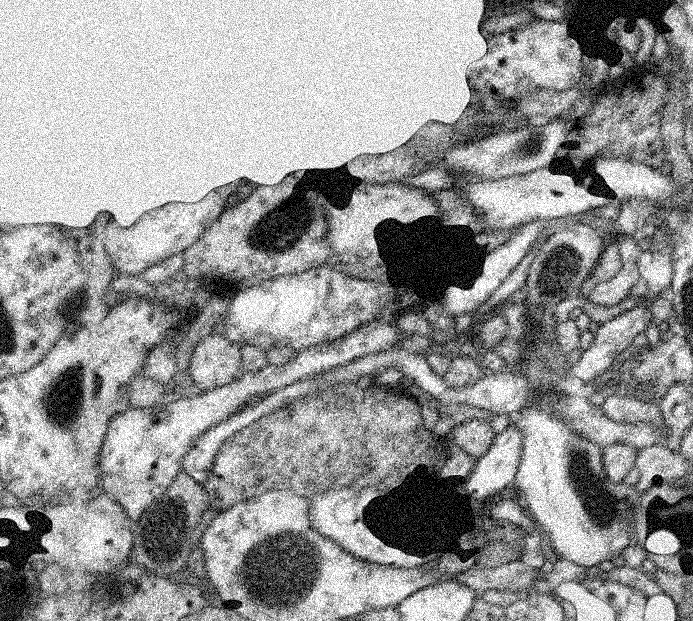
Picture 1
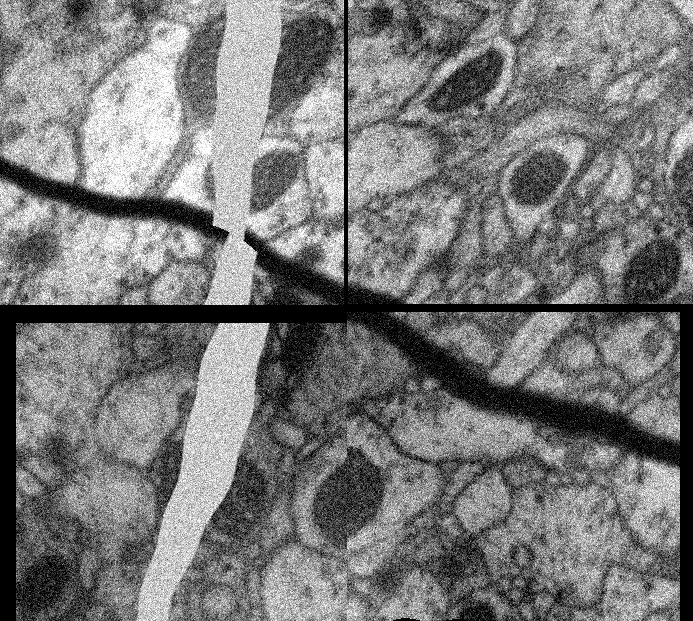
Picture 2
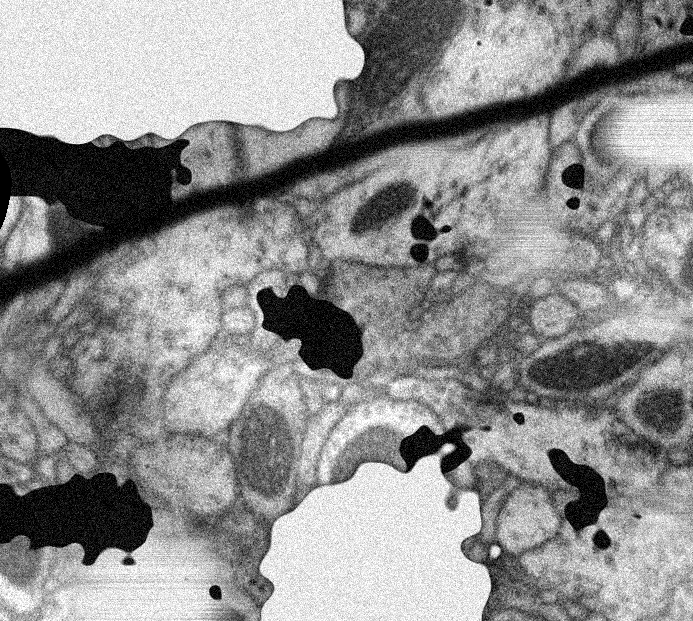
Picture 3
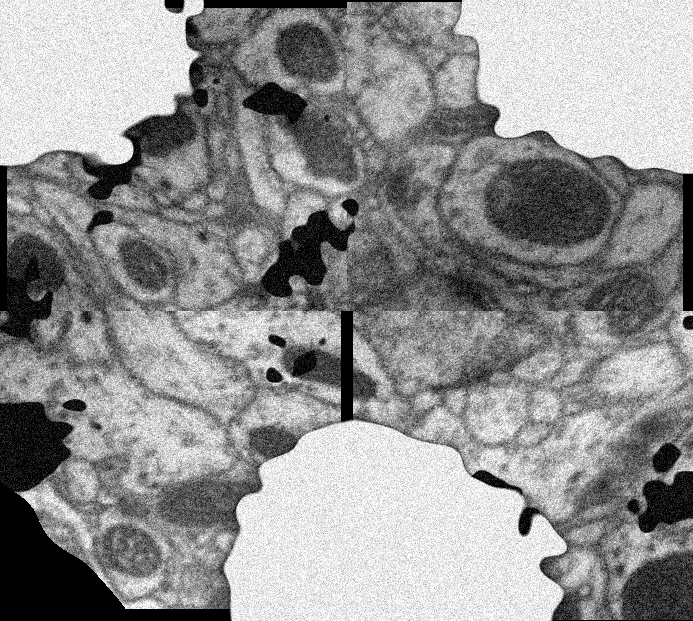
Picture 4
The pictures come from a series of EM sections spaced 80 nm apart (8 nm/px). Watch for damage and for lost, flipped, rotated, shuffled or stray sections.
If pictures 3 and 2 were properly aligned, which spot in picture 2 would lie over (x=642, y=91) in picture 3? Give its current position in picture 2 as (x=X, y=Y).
(x=569, y=131)

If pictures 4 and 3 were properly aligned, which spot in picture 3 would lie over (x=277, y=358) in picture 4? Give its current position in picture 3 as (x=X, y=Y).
(x=428, y=182)

